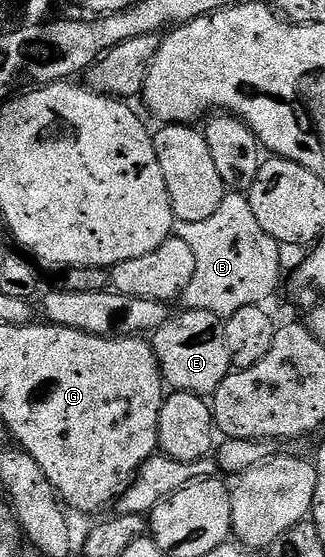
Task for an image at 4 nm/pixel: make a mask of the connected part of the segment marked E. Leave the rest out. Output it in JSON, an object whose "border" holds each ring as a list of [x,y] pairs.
{"border":[[[184,311],[181,314],[177,321],[176,318],[169,319],[156,330],[151,338],[152,349],[160,364],[160,374],[173,390],[207,398],[234,369],[230,347],[226,347],[224,321],[210,311]]]}

